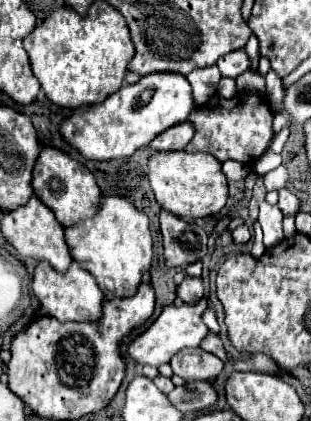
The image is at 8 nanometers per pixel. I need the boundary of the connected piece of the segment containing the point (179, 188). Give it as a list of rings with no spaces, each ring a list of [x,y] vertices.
[[[152,152],[148,162],[148,178],[154,190],[156,202],[174,216],[188,216],[188,218],[208,218],[218,214],[226,200],[228,200],[228,180],[222,174],[222,164],[212,154],[202,152]]]

